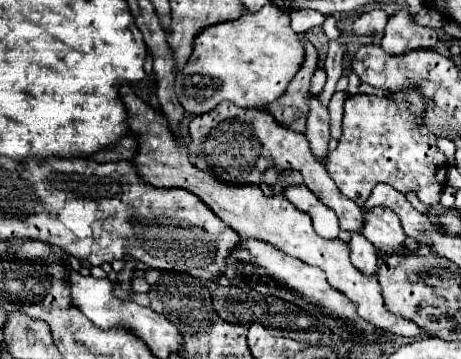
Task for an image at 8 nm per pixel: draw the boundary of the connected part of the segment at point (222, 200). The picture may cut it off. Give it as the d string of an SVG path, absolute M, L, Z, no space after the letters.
M130 85L120 87L120 97L128 111L130 133L138 141L138 155L134 157L134 163L144 181L148 181L150 185L156 185L156 187L188 189L194 195L198 195L206 205L210 205L210 209L228 227L232 227L236 233L240 233L242 239L266 241L266 243L282 249L284 253L298 257L300 261L304 261L308 265L320 267L326 273L328 283L334 289L338 289L342 295L346 295L350 301L354 301L358 315L366 323L374 325L376 329L382 329L392 335L404 335L404 337L428 337L422 327L414 325L412 321L406 321L404 317L394 317L394 313L390 313L386 309L376 273L368 275L352 265L350 247L346 241L340 241L340 239L330 241L330 239L320 237L312 229L312 221L310 221L308 213L298 211L282 193L266 195L260 189L260 185L232 185L232 183L220 181L212 171L192 165L186 141L176 137L176 133L170 129L170 125L162 117L162 113L158 113L150 103L136 97L136 93L132 91Z

